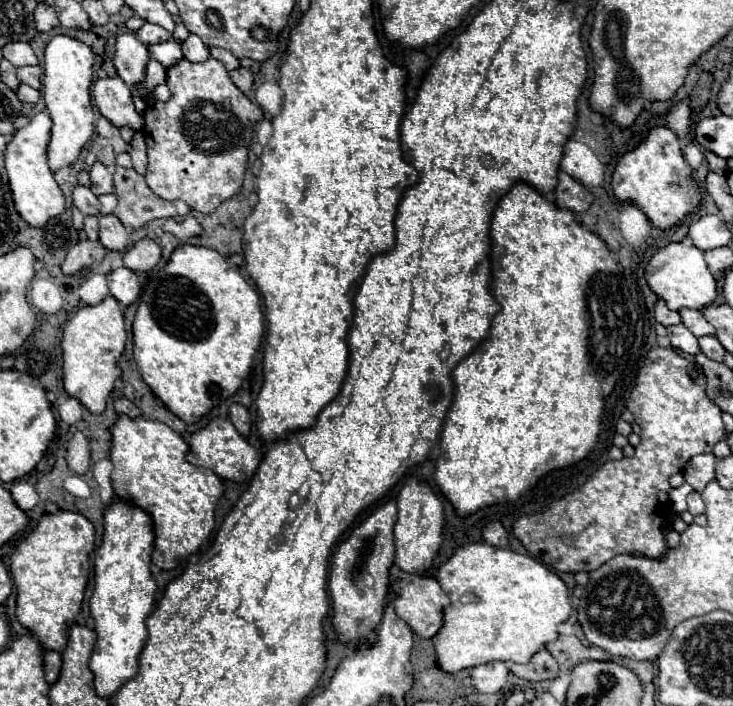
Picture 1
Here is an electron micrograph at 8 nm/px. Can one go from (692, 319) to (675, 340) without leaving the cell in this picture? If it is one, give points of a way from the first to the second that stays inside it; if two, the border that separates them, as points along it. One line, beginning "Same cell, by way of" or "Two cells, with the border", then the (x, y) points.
Two cells, with the border (681, 323), (698, 339)

